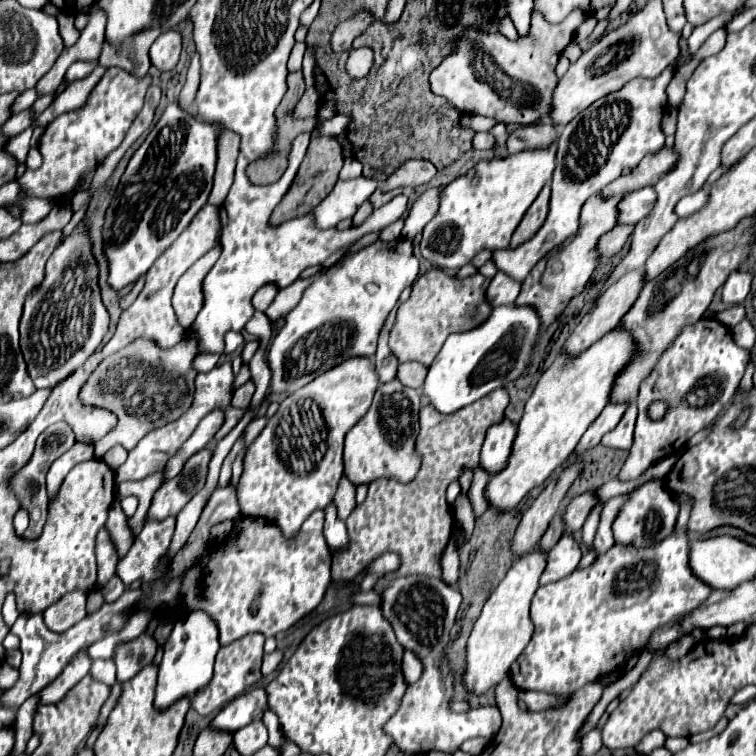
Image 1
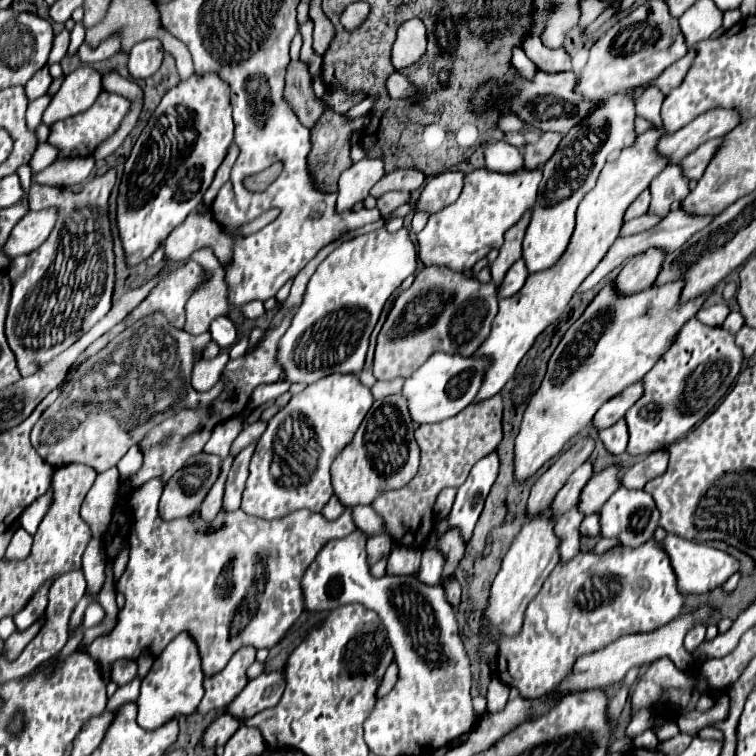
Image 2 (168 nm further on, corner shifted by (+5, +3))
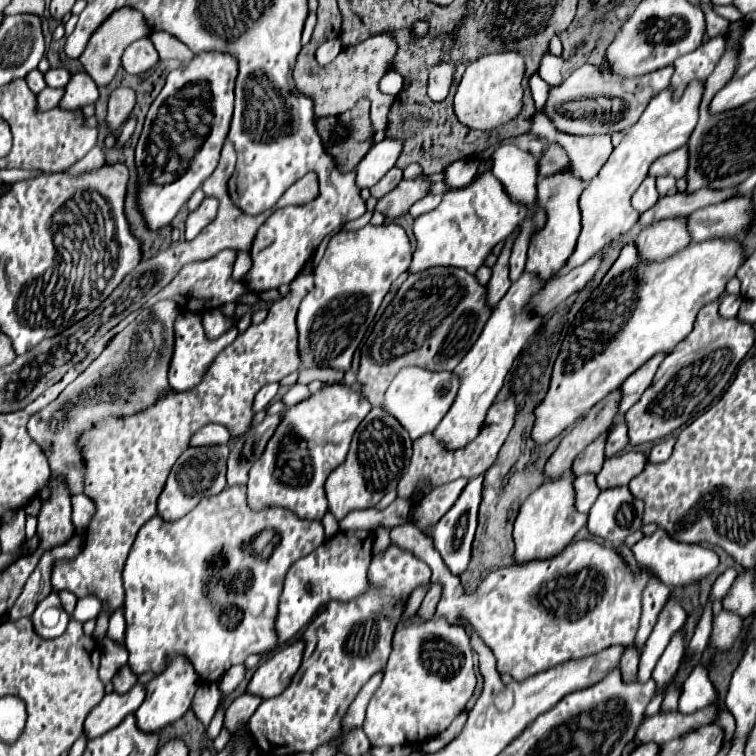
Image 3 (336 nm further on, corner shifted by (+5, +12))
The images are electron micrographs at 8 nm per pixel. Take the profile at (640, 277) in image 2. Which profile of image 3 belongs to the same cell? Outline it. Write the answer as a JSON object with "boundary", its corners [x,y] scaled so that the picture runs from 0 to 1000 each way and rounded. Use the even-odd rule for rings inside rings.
{"boundary":[[[894,286],[870,291],[862,299],[852,302],[841,315],[841,325],[849,344],[878,344],[892,333],[907,328],[915,320],[907,294],[910,286]]]}

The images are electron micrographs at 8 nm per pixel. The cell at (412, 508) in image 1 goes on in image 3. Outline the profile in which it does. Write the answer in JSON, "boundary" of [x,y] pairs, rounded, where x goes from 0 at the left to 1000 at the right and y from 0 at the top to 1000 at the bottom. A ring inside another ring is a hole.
{"boundary":[[[672,526],[667,532],[656,532],[646,542],[643,561],[640,561],[638,571],[632,574],[632,579],[624,582],[624,587],[619,587],[616,593],[598,595],[598,598],[593,598],[579,582],[574,582],[571,574],[563,574],[556,582],[550,582],[542,619],[540,619],[537,630],[529,635],[529,640],[526,640],[526,656],[542,659],[548,653],[548,648],[550,648],[550,638],[556,638],[556,635],[569,635],[574,643],[582,643],[582,640],[590,640],[590,638],[598,638],[598,635],[606,635],[606,632],[627,632],[627,630],[640,627],[653,614],[653,608],[659,603],[659,595],[664,593],[672,571],[677,569],[680,550],[683,550],[680,526]]]}

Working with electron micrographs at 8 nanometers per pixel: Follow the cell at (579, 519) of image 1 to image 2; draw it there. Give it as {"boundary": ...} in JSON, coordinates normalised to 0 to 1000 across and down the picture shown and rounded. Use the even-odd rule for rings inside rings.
{"boundary":[[[804,618],[794,626],[788,626],[778,639],[775,647],[767,652],[765,676],[770,681],[780,681],[786,676],[794,676],[794,671],[802,665],[802,660],[820,644],[820,618]]]}

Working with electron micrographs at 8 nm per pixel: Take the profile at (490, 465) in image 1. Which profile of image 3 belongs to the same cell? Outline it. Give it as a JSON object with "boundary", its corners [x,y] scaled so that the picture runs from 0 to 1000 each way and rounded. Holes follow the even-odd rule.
{"boundary":[[[632,630],[619,638],[603,667],[585,683],[585,688],[571,698],[571,717],[574,725],[582,730],[585,743],[601,762],[611,762],[619,751],[622,733],[624,733],[624,714],[632,696],[632,667],[635,667],[635,651],[638,651],[638,635],[640,630]]]}

